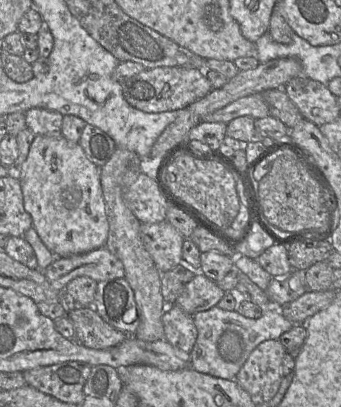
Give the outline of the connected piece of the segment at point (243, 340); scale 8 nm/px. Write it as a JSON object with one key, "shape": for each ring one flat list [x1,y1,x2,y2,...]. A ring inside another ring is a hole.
{"shape":[[215,306,193,315,198,335,190,353,190,366,201,373,227,380,236,380,240,368,251,352,263,341,279,339,294,324,279,308,269,307,257,319,242,316,237,311,225,311]]}

